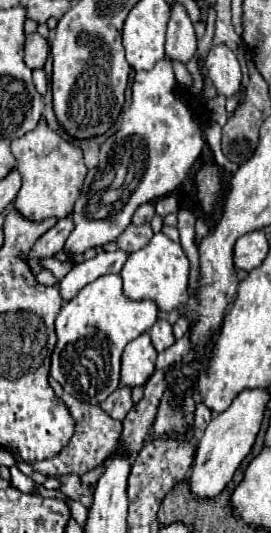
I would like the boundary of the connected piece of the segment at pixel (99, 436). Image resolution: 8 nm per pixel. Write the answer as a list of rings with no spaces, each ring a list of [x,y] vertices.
[[[50,377],[50,387],[54,389],[54,393],[64,401],[64,405],[68,407],[72,419],[76,421],[76,429],[74,429],[74,435],[72,439],[68,441],[68,445],[58,453],[54,455],[52,459],[44,459],[44,461],[36,461],[32,467],[36,471],[40,471],[42,475],[46,477],[62,477],[62,475],[70,475],[70,473],[76,473],[76,475],[82,475],[90,469],[96,469],[102,461],[104,461],[104,455],[108,455],[108,451],[112,451],[112,447],[116,447],[118,439],[120,439],[120,433],[122,433],[122,423],[112,419],[108,413],[104,413],[98,405],[90,405],[90,403],[84,403],[84,401],[78,401],[78,399],[72,399],[72,395],[68,395],[60,383],[56,383],[52,377]]]

